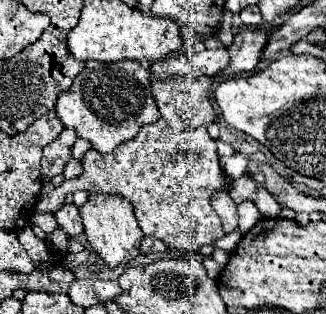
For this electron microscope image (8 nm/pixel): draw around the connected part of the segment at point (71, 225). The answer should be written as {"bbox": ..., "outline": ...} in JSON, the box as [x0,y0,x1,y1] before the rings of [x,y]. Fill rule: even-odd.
{"bbox":[54,205,82,237],"outline":[[[64,205],[60,211],[54,213],[56,221],[58,221],[58,227],[68,235],[68,237],[78,237],[82,235],[82,219],[80,219],[80,213],[74,205]]]}

